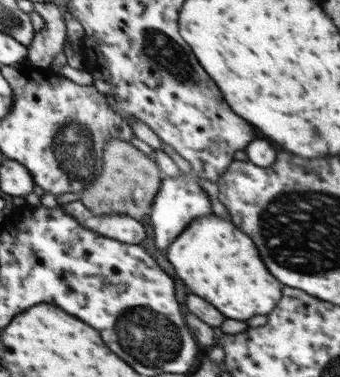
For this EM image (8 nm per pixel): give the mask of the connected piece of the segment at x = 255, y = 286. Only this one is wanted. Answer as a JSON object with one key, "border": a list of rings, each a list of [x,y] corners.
{"border":[[[214,213],[197,218],[180,234],[180,238],[176,238],[168,246],[166,254],[172,266],[176,268],[178,276],[184,280],[184,284],[196,296],[208,300],[228,318],[247,321],[248,318],[254,318],[258,314],[270,314],[282,296],[282,284],[266,270],[254,242],[244,232],[240,232],[228,218],[217,217]]]}

